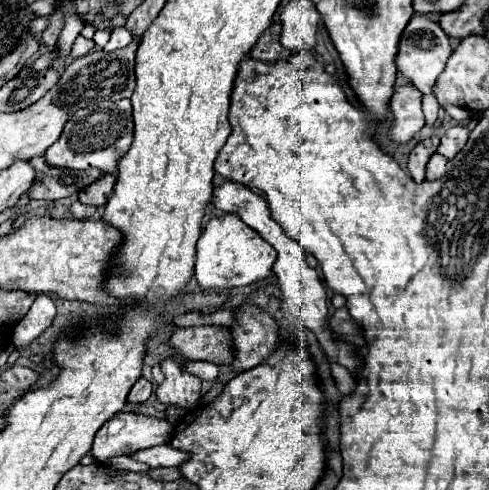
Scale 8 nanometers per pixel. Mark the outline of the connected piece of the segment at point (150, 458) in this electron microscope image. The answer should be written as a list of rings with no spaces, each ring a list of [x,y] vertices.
[[[165,444],[165,446],[151,446],[145,450],[137,450],[135,454],[131,454],[131,458],[147,464],[149,468],[161,468],[161,466],[181,466],[187,460],[187,454],[173,450],[169,444]]]

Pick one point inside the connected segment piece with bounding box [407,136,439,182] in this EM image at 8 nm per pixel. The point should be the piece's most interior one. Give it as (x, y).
(418, 157)

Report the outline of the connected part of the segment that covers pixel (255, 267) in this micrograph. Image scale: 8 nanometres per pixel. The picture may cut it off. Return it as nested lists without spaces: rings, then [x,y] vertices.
[[[235,214],[215,216],[205,228],[197,242],[195,278],[201,290],[211,288],[235,288],[255,284],[271,276],[275,264],[275,248],[269,246],[257,232],[239,220]]]

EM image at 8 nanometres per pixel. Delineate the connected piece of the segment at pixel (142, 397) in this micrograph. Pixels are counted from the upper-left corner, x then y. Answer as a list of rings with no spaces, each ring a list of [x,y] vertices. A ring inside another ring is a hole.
[[[139,378],[135,382],[135,386],[131,388],[127,400],[129,402],[145,402],[151,396],[151,392],[153,392],[153,384],[149,380],[145,380],[145,378]]]

